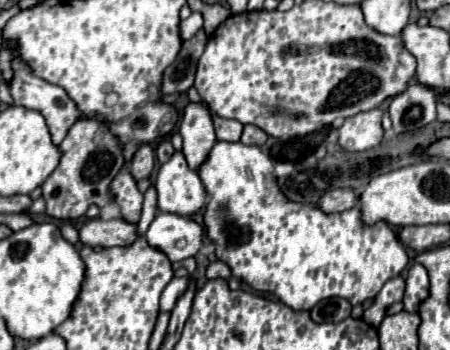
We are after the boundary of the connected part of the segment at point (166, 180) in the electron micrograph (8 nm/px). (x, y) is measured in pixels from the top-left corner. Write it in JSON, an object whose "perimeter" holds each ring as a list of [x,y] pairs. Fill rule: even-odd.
{"perimeter":[[[174,152],[170,156],[170,160],[160,166],[158,178],[156,178],[156,190],[158,190],[158,208],[162,212],[190,216],[190,214],[196,214],[204,206],[204,202],[206,202],[204,182],[200,180],[198,172],[188,166],[188,162],[186,162],[182,152]]]}

